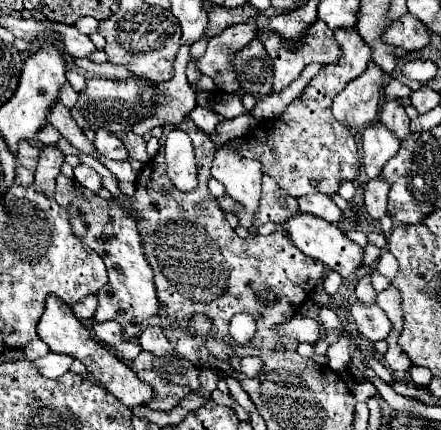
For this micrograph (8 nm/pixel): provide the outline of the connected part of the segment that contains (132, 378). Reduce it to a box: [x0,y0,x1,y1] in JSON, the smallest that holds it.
[36,294,152,408]

